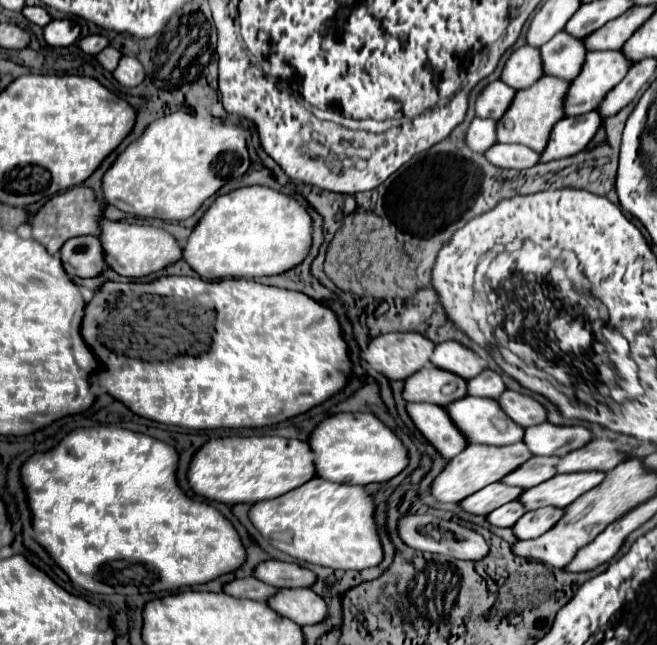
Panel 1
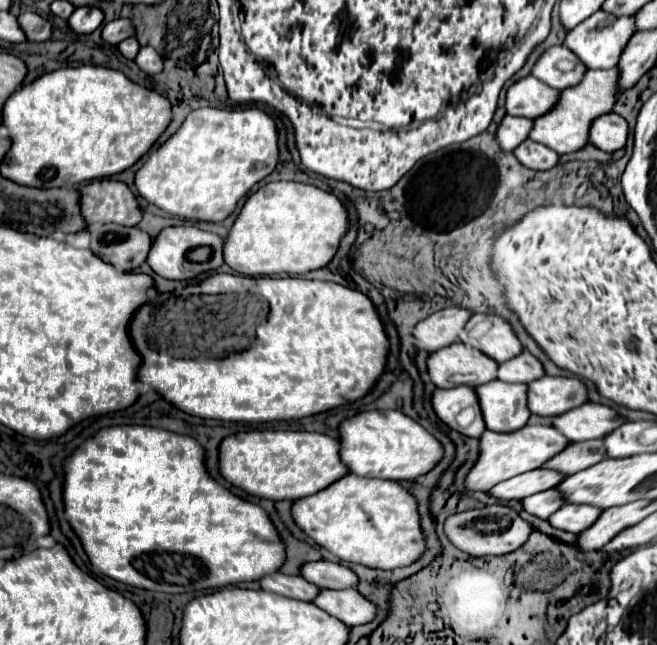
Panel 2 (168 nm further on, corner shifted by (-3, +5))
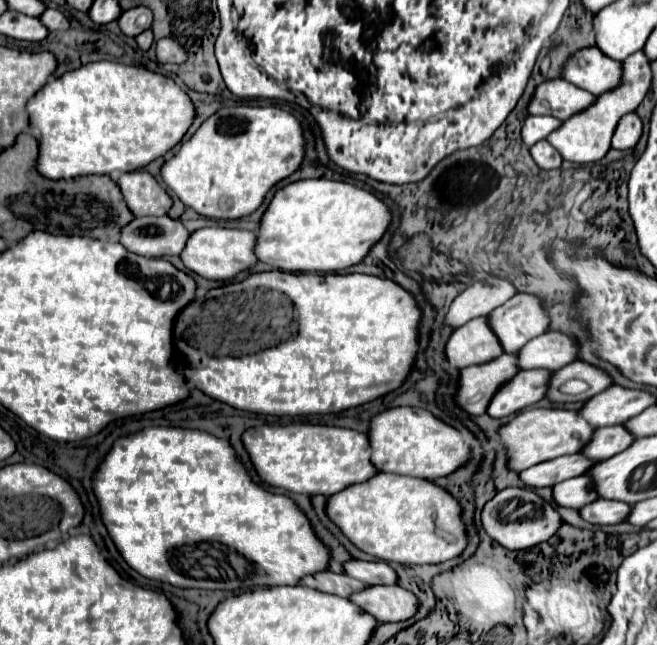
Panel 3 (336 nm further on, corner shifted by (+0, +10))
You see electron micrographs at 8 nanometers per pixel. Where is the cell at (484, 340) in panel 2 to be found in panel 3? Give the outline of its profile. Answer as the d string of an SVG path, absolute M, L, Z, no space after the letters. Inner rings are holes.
M516 294L490 312L490 326L500 338L504 352L520 352L524 344L550 328L550 318L538 296Z

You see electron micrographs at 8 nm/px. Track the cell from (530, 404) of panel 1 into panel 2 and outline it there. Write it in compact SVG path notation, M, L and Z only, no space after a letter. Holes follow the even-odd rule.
M541 377L527 387L527 407L533 415L553 417L585 403L585 385L575 377Z

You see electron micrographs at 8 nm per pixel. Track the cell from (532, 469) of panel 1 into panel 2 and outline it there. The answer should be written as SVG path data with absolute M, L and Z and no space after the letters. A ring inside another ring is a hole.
M583 441L583 443L569 443L559 455L551 457L551 461L545 461L541 467L559 471L563 475L573 475L581 469L587 469L603 459L603 441Z

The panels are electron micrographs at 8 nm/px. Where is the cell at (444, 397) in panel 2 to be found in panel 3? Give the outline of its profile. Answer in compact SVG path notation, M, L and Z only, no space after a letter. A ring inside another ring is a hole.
M502 354L496 360L464 368L460 376L460 392L456 396L458 404L474 416L484 414L498 388L520 372L516 356L518 354Z

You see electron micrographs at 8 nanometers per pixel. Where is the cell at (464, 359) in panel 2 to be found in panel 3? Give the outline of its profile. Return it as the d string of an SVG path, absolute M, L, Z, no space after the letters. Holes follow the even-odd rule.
M474 318L468 324L454 330L446 344L446 356L450 366L466 368L472 364L484 364L502 354L500 342L492 328L488 328L488 318Z

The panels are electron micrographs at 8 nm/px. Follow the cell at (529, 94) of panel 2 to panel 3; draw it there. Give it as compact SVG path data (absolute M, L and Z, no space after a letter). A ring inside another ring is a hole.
M550 80L536 88L536 94L528 106L530 114L550 114L560 120L568 120L576 112L584 112L596 102L596 96L576 88L566 80Z

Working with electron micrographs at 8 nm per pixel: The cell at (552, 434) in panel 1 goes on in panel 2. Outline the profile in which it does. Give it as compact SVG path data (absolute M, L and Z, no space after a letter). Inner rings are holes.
M585 403L563 415L553 417L553 427L559 429L569 441L601 439L617 429L621 423L625 423L625 419L619 417L611 407L593 403Z

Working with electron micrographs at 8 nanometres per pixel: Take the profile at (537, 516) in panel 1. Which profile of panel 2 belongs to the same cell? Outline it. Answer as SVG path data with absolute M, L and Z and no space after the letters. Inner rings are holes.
M567 503L567 505L563 505L563 509L557 509L547 521L555 529L569 531L569 533L581 533L599 517L599 513L601 513L601 509L591 507L591 505Z

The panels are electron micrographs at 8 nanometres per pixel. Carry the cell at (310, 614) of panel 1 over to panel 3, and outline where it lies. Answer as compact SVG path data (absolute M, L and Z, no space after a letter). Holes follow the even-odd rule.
M370 586L350 596L368 614L380 622L404 622L418 612L418 598L414 592L402 586Z

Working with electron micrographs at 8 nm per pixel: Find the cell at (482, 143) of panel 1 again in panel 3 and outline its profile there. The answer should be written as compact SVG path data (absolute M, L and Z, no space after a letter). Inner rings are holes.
M528 116L522 126L522 140L532 146L540 140L546 140L550 132L560 128L560 120L554 116Z

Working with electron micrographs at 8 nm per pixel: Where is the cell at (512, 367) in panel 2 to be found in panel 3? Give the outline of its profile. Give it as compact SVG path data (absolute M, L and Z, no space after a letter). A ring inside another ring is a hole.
M544 332L542 336L536 336L532 342L528 342L520 352L520 368L546 368L546 370L560 370L574 362L578 358L580 346L574 336L568 336L564 332Z

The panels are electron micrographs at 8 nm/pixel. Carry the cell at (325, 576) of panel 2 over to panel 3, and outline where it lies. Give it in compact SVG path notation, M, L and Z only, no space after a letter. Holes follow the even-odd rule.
M350 560L346 564L346 574L366 584L396 584L398 582L398 574L388 562Z

